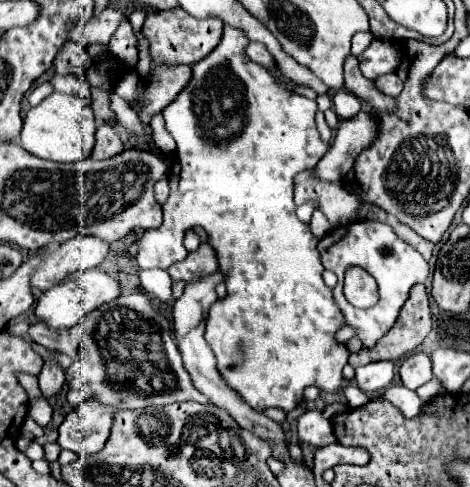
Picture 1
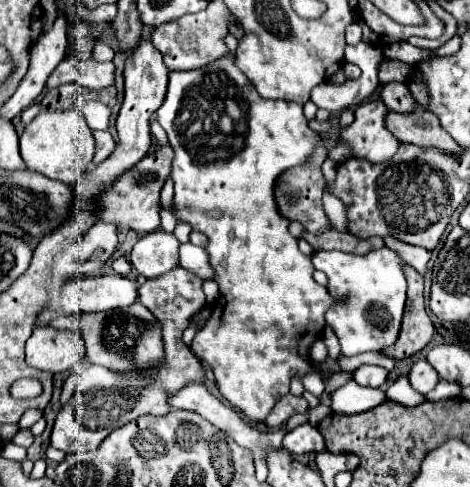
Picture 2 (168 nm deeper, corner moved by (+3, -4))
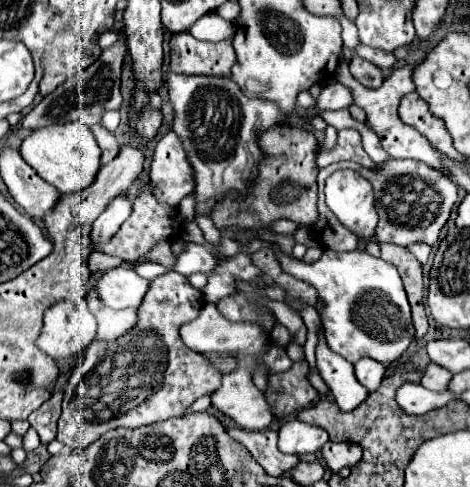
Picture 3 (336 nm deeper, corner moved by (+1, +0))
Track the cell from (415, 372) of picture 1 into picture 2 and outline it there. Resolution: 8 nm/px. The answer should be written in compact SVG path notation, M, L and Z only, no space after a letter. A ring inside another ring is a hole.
M417 360L407 376L409 376L411 386L421 394L427 394L429 390L433 390L435 384L439 382L439 374L427 360Z

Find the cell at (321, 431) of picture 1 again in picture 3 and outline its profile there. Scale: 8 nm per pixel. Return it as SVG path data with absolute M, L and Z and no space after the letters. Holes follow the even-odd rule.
M289 420L279 428L279 450L283 454L309 454L319 452L329 440L327 432L319 426L309 426L299 420Z

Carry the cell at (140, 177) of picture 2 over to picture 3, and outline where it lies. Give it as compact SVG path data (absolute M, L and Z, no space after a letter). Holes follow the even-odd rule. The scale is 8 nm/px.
M175 132L165 134L155 146L151 182L155 198L169 206L177 206L195 190L191 162L187 160L183 142L175 136Z

